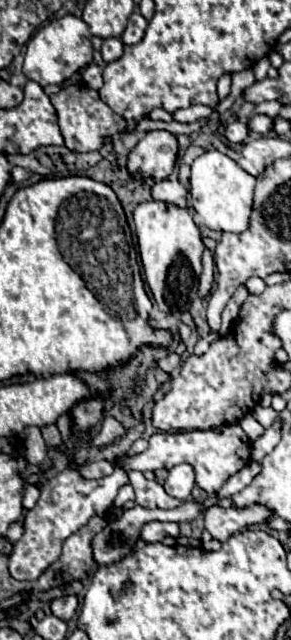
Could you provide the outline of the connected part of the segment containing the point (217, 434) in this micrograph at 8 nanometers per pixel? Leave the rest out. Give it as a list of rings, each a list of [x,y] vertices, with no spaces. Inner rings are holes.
[[[238,423],[226,425],[222,431],[182,431],[182,433],[154,433],[150,437],[150,447],[136,457],[122,457],[120,467],[136,469],[136,471],[156,471],[156,469],[172,469],[174,465],[188,463],[194,467],[196,483],[206,491],[214,493],[220,485],[234,473],[238,473],[250,459],[250,439],[242,431]]]

